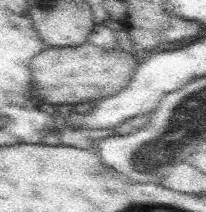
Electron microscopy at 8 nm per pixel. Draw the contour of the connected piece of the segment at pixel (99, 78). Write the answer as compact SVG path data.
M89 40L80 46L48 45L31 60L31 89L38 100L50 104L95 103L122 90L137 71L138 63L135 52L125 51L120 45L110 50L96 46Z

